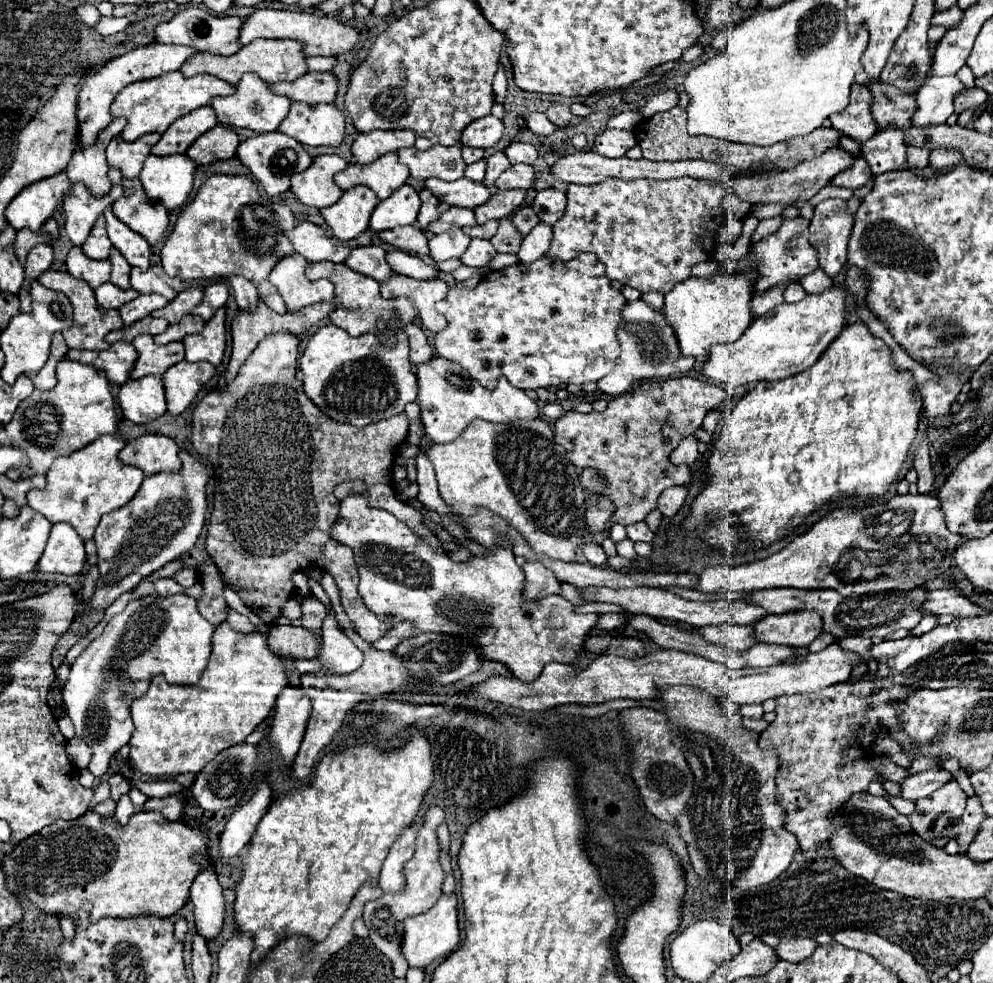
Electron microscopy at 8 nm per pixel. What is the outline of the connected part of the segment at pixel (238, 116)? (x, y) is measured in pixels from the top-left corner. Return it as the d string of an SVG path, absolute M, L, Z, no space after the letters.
M245 74L239 84L235 84L235 92L231 96L215 96L211 100L211 108L215 110L219 124L249 128L253 132L275 132L279 122L287 116L291 100L287 96L277 96L269 90L269 86L255 74Z

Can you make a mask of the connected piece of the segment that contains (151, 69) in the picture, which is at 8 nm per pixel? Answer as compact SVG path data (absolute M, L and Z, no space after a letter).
M147 44L141 46L137 50L131 50L119 58L109 60L107 64L103 64L99 70L89 72L87 76L83 76L81 84L79 84L79 94L77 94L77 148L85 148L91 146L97 140L97 134L111 122L111 114L109 114L109 106L115 100L117 92L123 90L127 84L137 82L137 80L149 80L149 78L157 78L161 74L179 70L181 64L193 54L193 48L187 46L171 46L171 44Z

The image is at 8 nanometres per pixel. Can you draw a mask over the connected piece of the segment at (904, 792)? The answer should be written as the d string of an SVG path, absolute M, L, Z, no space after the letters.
M927 770L921 774L911 774L907 776L899 786L901 786L901 798L905 800L919 800L935 792L939 786L949 782L953 776L945 770Z

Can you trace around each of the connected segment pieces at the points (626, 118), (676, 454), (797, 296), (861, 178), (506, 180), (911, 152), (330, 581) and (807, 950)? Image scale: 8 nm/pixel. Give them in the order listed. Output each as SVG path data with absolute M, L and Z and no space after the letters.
M621 112L617 116L611 116L607 122L607 128L621 128L621 130L633 130L641 122L641 116L637 112Z
M687 436L669 456L671 464L675 464L675 466L693 464L697 458L699 458L699 452L697 452L697 438L695 436Z
M793 282L793 284L789 284L785 288L783 296L785 296L785 302L799 302L799 300L803 300L807 296L807 292L803 290L803 286L799 282Z
M859 156L851 168L839 172L839 174L833 178L833 184L855 190L855 188L865 186L869 180L871 180L871 168L869 168L869 164Z
M513 164L509 170L505 170L499 180L495 182L495 186L499 190L509 190L509 188L521 188L521 190L527 190L533 186L533 180L535 180L535 172L533 172L533 166L527 166L527 164Z
M907 148L907 166L911 170L923 170L929 164L927 148Z
M322 572L321 585L329 596L331 602L336 605L339 602L339 590L332 576L327 572Z
M781 938L781 944L775 948L777 956L787 962L803 962L807 960L819 944L813 938Z

